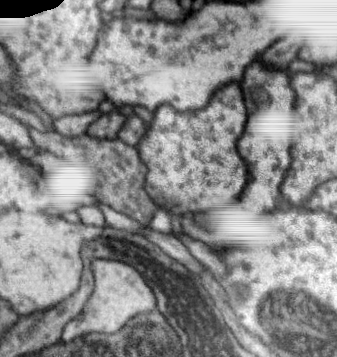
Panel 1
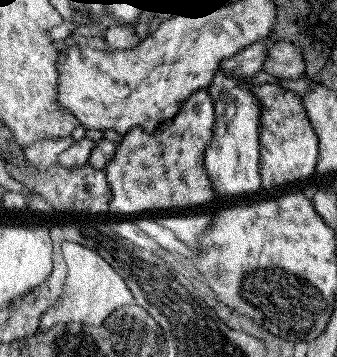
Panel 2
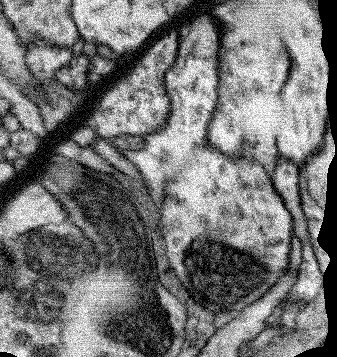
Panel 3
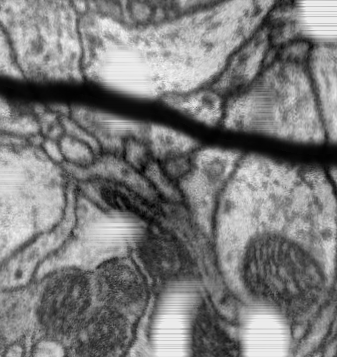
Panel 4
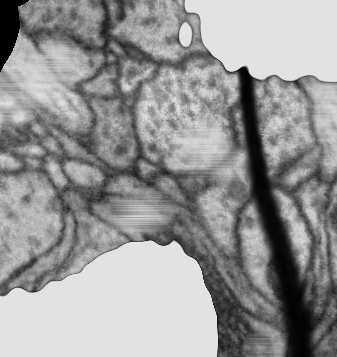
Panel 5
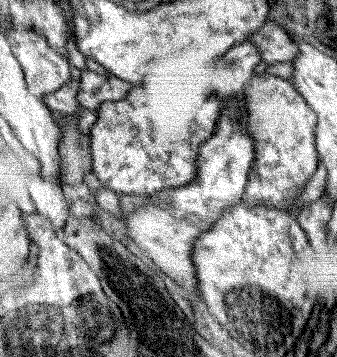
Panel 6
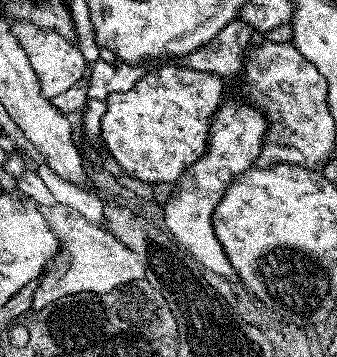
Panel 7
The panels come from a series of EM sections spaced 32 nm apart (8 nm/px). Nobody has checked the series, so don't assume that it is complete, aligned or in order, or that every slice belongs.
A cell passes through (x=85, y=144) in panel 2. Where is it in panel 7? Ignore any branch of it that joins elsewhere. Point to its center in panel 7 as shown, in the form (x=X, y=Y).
(x=75, y=99)

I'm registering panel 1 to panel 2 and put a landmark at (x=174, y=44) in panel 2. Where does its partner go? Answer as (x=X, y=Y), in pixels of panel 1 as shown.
(x=212, y=29)

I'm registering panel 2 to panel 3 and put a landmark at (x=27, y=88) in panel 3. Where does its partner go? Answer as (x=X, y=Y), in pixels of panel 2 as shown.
(x=32, y=179)

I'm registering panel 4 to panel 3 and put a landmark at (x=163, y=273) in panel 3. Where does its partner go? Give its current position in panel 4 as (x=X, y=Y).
(x=220, y=306)

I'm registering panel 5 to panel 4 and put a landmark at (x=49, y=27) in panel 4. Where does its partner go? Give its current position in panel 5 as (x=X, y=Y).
(x=62, y=0)

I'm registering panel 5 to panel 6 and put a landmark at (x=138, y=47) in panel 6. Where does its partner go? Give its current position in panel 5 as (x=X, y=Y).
(x=165, y=23)

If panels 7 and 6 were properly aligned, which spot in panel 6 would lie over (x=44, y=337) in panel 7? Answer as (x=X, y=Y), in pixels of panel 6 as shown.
(x=0, y=346)

